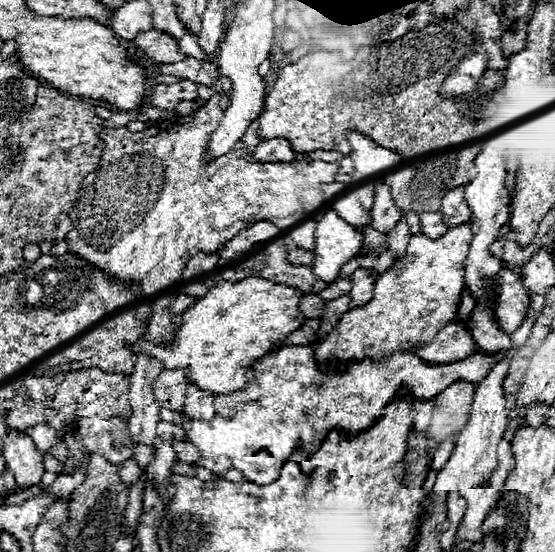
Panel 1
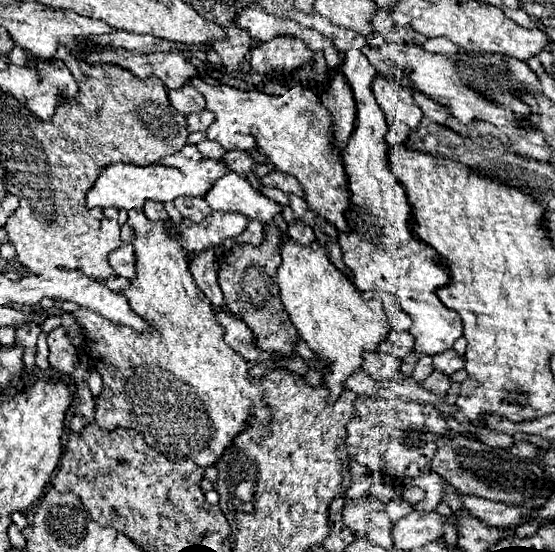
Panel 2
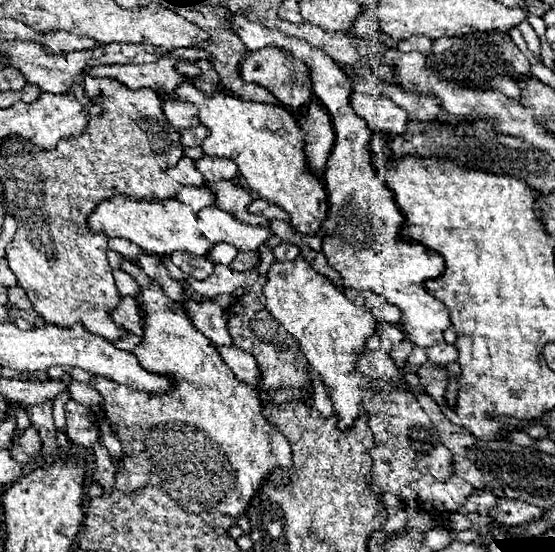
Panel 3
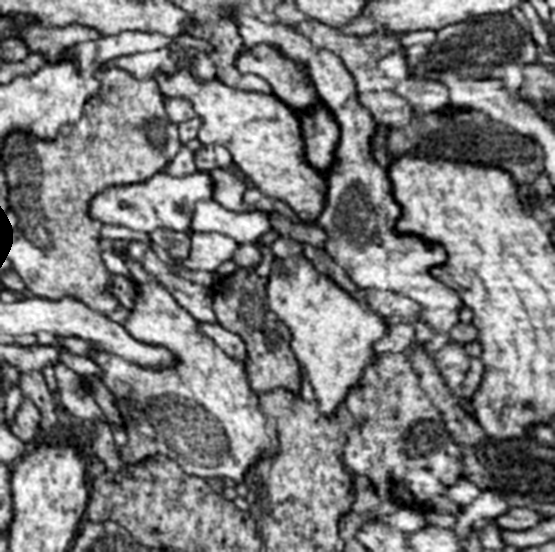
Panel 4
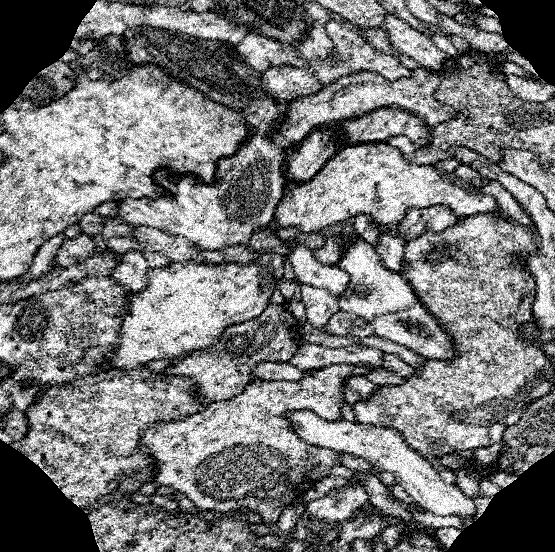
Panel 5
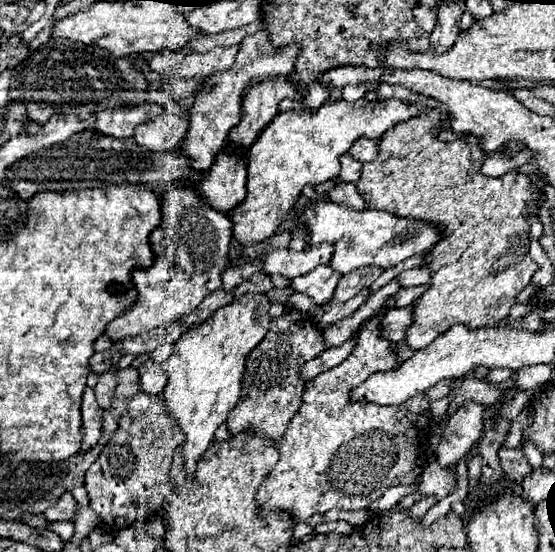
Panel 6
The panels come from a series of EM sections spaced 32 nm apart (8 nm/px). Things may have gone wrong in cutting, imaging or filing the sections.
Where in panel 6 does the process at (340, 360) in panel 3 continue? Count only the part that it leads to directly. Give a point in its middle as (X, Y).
(203, 374)

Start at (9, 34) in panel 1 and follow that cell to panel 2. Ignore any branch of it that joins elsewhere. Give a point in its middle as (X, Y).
(23, 442)

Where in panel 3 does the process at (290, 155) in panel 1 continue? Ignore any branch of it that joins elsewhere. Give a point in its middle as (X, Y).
(131, 315)

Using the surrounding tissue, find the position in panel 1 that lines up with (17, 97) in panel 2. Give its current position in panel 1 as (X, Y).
(459, 61)

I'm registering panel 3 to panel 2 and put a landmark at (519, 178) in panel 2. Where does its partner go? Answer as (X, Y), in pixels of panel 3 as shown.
(516, 161)

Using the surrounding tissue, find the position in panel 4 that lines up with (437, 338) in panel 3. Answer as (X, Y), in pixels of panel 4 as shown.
(454, 323)

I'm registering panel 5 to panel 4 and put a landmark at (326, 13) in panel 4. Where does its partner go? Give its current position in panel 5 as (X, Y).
(405, 49)

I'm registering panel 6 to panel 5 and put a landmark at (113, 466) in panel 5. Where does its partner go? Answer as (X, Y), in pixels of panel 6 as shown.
(257, 534)

